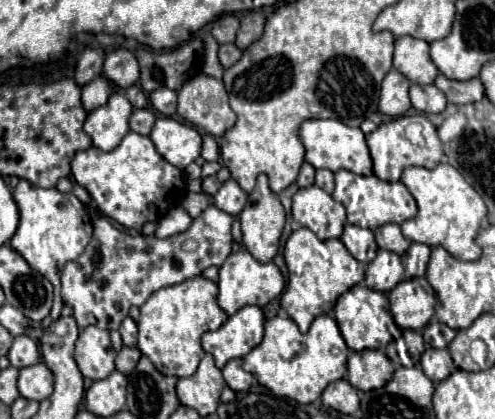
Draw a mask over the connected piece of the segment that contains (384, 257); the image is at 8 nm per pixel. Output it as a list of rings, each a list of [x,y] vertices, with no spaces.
[[[379,250],[377,258],[369,262],[365,282],[371,290],[389,292],[393,286],[397,286],[403,280],[403,266],[397,254]]]

